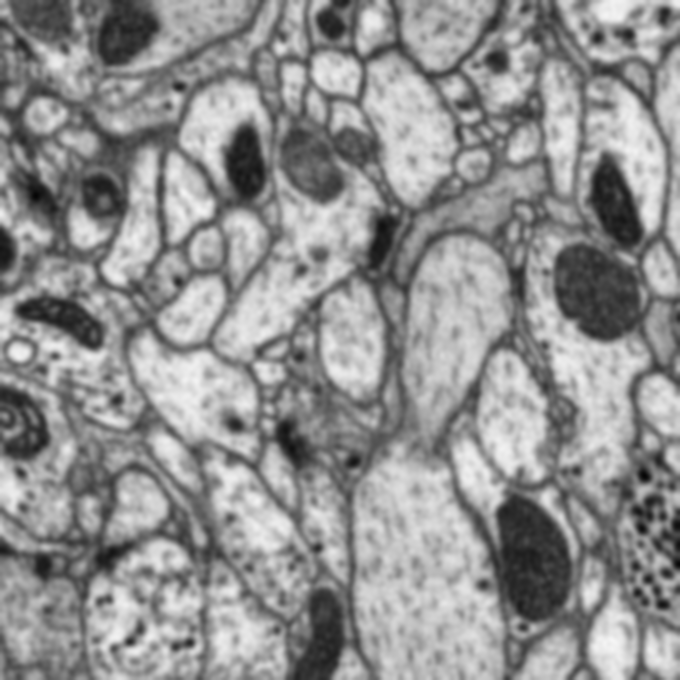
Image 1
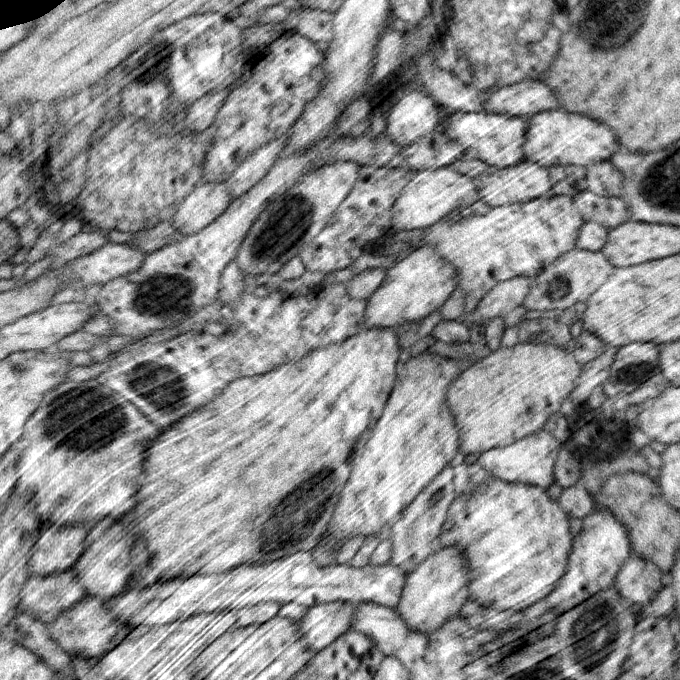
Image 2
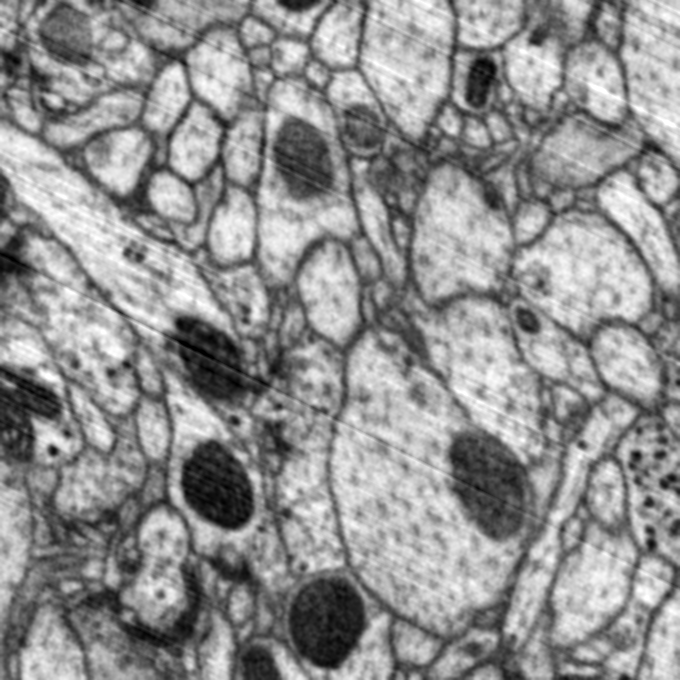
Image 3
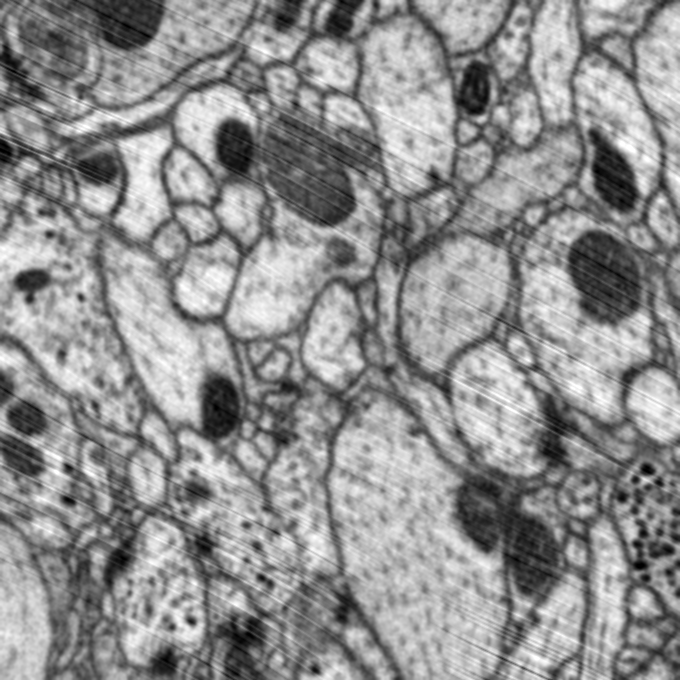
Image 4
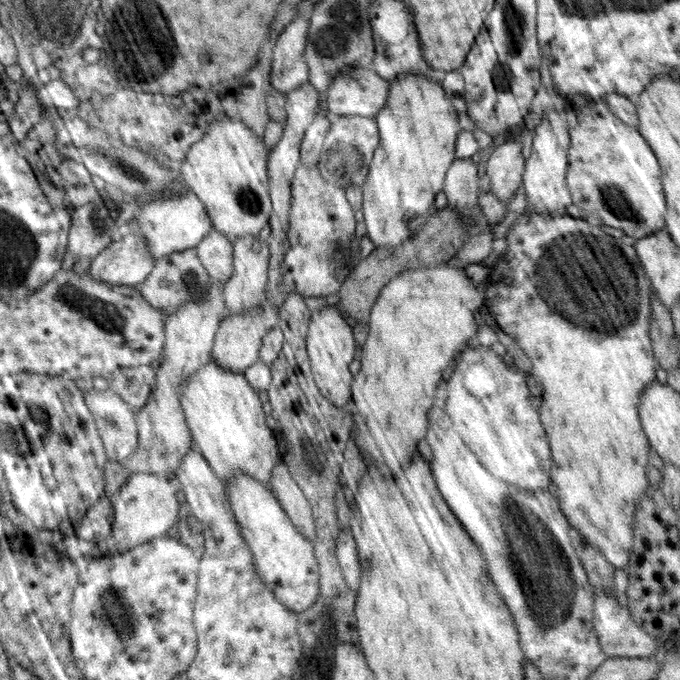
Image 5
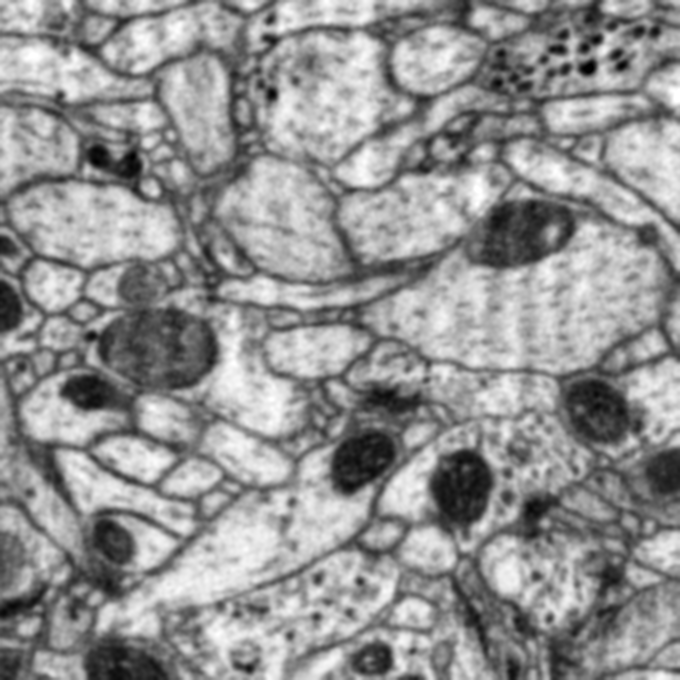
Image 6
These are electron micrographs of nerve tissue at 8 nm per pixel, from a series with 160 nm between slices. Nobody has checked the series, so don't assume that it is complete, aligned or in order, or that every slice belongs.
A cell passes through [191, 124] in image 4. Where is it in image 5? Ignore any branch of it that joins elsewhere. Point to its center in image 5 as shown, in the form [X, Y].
[229, 171]

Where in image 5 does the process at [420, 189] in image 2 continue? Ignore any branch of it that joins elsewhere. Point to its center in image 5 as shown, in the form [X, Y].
[162, 437]

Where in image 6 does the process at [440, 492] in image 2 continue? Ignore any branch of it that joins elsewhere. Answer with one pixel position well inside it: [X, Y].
[372, 166]

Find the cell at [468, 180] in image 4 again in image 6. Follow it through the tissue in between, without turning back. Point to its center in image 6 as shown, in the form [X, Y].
[174, 174]

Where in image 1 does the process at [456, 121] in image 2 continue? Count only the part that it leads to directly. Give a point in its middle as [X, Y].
[186, 198]

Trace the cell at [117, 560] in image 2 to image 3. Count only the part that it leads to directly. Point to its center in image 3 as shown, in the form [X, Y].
[412, 646]

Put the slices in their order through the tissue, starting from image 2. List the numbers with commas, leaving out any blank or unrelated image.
2, 3, 6, 4, 1, 5

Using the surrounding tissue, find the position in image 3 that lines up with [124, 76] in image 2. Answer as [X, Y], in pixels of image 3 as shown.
[17, 446]

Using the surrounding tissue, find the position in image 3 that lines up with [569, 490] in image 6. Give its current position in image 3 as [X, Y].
[245, 603]

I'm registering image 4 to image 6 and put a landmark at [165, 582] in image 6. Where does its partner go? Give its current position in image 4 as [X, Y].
[75, 194]

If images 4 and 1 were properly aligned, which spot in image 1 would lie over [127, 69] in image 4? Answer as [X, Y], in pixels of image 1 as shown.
[128, 39]

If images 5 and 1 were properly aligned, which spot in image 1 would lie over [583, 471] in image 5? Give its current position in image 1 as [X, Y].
[590, 467]

